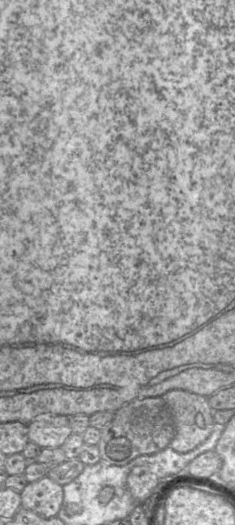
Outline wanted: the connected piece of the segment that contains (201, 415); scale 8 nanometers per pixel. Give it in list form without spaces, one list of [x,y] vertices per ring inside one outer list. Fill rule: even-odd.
[[[170,390],[161,397],[175,426],[170,448],[179,453],[187,453],[208,438],[214,426],[213,409],[208,397],[185,390]]]

